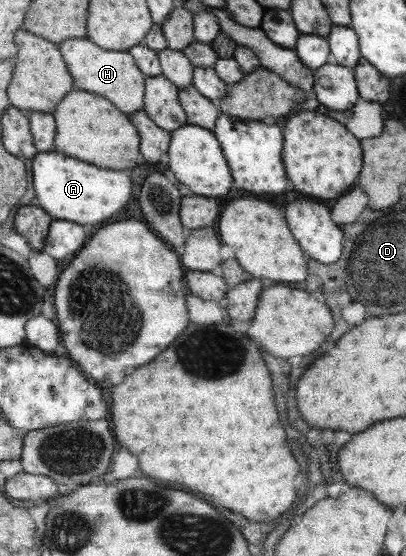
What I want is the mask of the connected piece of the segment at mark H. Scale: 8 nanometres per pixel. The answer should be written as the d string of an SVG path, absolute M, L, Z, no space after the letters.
M68 38L58 47L71 73L73 89L103 96L120 108L125 115L142 110L146 76L138 70L130 53L104 50L90 40L82 38Z

